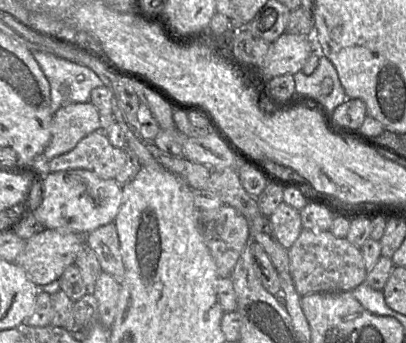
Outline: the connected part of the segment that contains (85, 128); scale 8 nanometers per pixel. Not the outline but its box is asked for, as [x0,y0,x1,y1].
[44,103,100,161]

